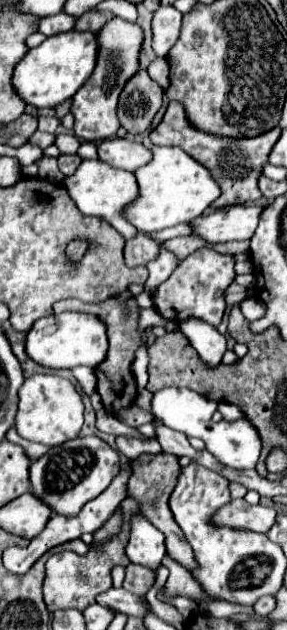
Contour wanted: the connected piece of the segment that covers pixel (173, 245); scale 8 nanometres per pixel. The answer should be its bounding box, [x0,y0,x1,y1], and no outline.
[164,236,208,260]

